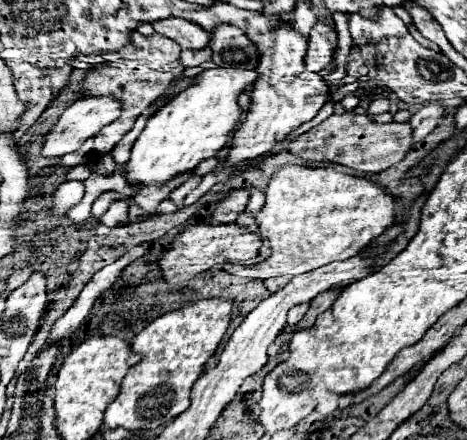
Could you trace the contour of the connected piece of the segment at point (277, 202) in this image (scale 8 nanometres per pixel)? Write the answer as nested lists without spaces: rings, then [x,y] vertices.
[[[284,164],[280,166],[270,182],[266,184],[266,204],[256,214],[256,224],[260,234],[270,242],[270,258],[260,262],[258,268],[268,270],[268,278],[274,276],[300,276],[312,272],[320,266],[326,266],[336,260],[346,260],[356,256],[366,244],[370,244],[378,234],[394,224],[394,198],[378,182],[370,178],[342,174],[334,168],[316,168],[316,166],[298,166]]]

